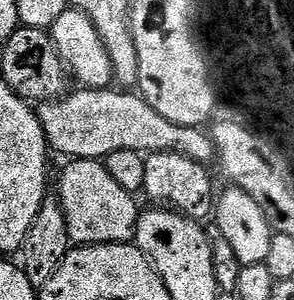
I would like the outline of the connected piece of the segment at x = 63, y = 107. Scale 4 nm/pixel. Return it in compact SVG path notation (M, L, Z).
M79 88L76 89L76 91L76 94L71 92L64 97L42 103L42 105L40 105L37 110L39 123L41 124L41 128L47 137L48 147L50 147L54 153L56 150L57 153L64 154L64 159L74 160L77 158L93 158L96 160L102 160L106 158L109 152L137 152L138 154L142 154L144 156L148 154L160 154L161 152L177 152L177 156L185 156L189 160L193 160L197 164L201 164L205 167L210 167L212 163L216 161L214 140L212 135L208 133L208 131L204 129L203 126L178 126L169 120L165 120L165 116L161 116L161 112L157 112L157 108L150 106L150 104L148 104L146 100L143 99L142 94L138 92L128 92L123 88L108 88L106 90L88 90L86 88Z

